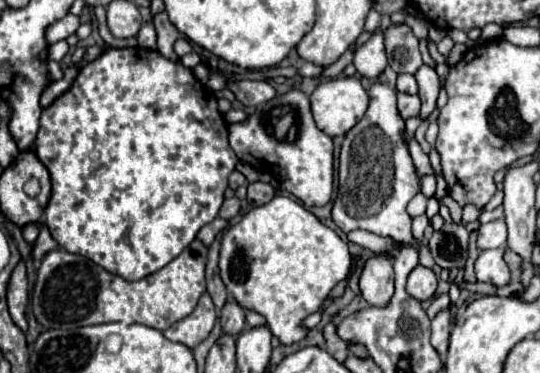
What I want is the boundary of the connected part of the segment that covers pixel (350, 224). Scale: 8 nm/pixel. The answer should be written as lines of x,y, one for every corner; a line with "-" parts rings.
375,82
369,90
369,108
365,116
345,134
339,154
339,190
333,204
331,218
341,230
367,230
379,236
391,236
399,244
413,240
411,218
407,214
409,200
419,192
419,178
405,142
405,120
397,110
397,96
387,84

